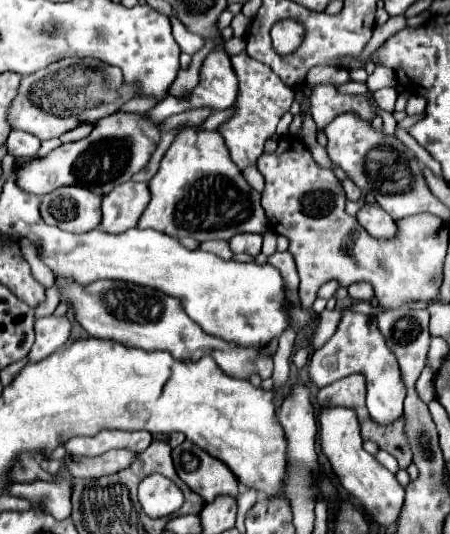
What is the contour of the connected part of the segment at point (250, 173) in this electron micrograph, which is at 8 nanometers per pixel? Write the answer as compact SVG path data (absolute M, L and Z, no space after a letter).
M250 165L250 167L246 167L244 171L244 177L246 177L246 181L256 189L256 191L260 191L262 193L262 187L264 187L264 179L262 179L262 175L258 173L258 169L256 169L256 165Z

